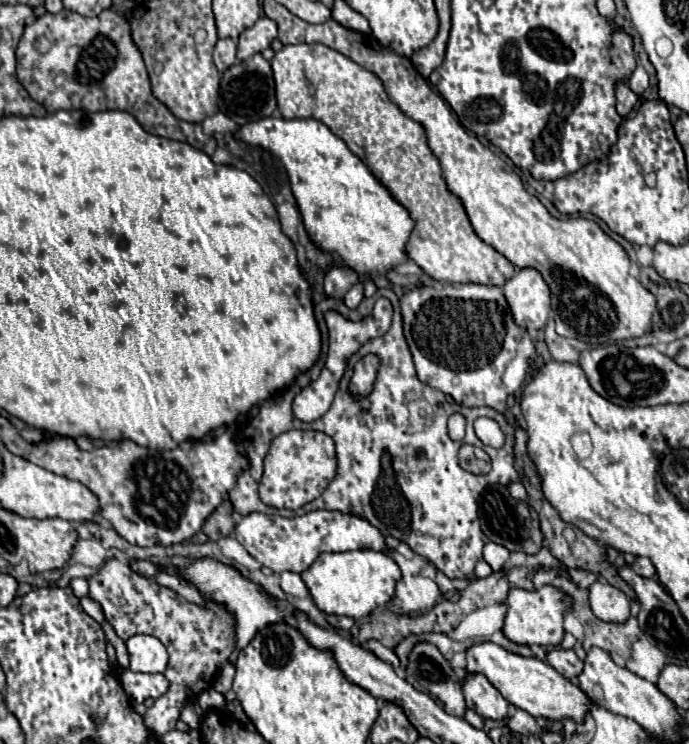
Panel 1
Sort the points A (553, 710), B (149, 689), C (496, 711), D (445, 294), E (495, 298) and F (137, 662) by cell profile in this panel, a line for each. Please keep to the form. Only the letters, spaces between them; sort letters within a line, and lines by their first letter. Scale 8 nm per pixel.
A
B
C
D E
F

